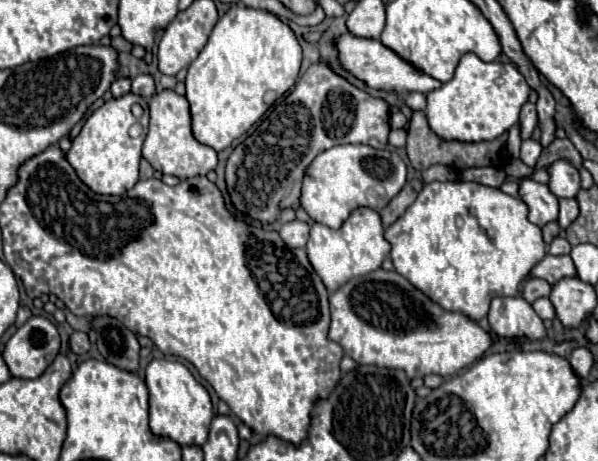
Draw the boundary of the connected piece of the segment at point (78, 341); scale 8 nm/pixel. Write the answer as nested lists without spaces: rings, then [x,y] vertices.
[[[74,331],[74,333],[70,335],[70,349],[72,349],[76,355],[84,355],[84,353],[90,349],[88,335],[82,333],[82,331]]]

